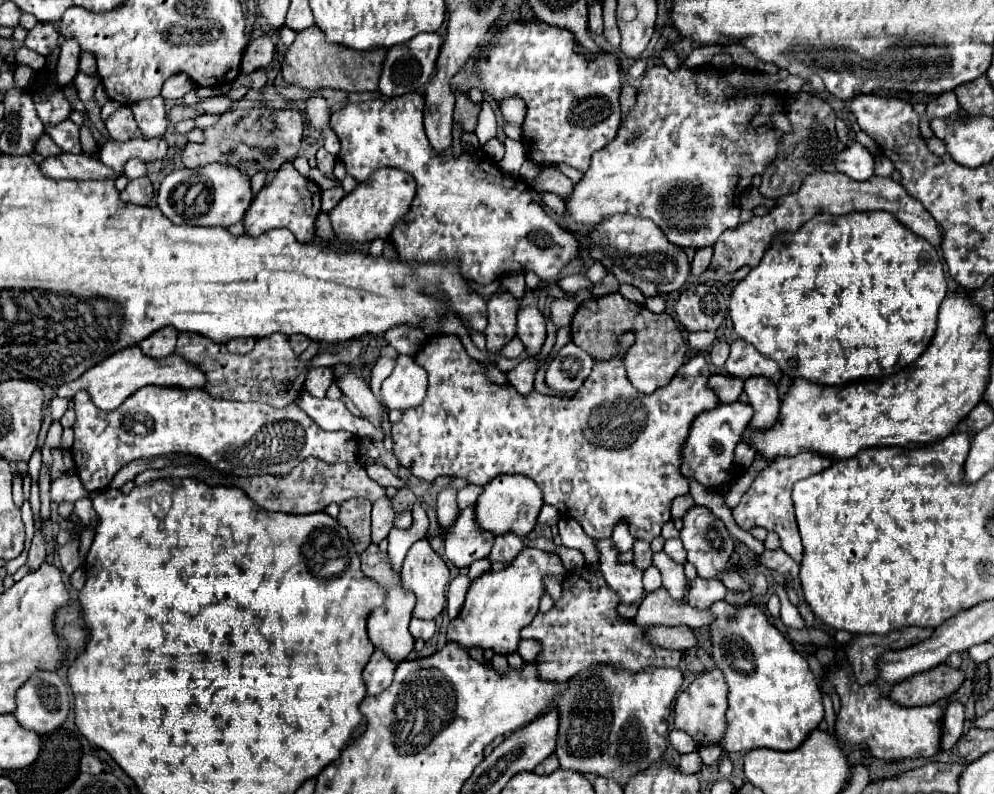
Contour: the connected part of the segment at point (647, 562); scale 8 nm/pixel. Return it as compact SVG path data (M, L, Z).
M635 540L635 544L633 544L633 566L639 570L645 570L653 564L651 558L653 558L653 552L651 552L649 544L643 540Z

